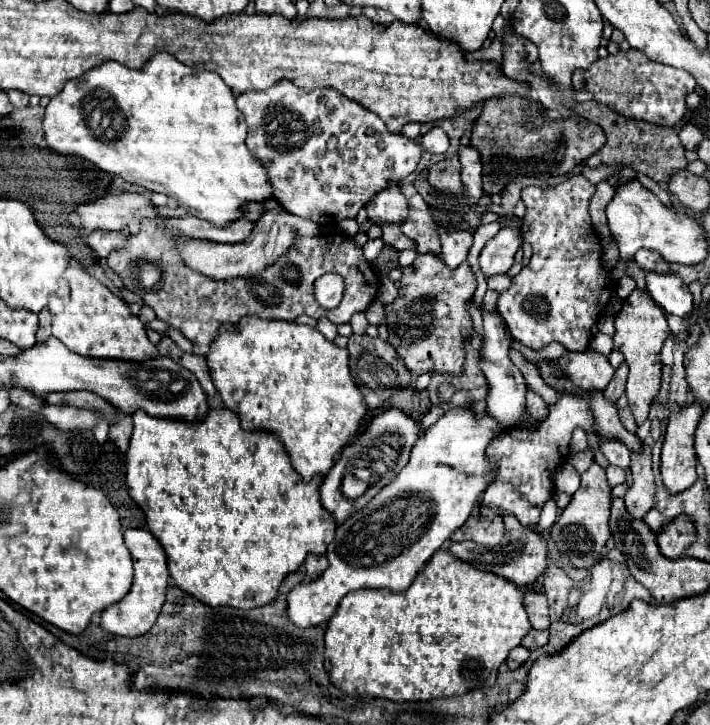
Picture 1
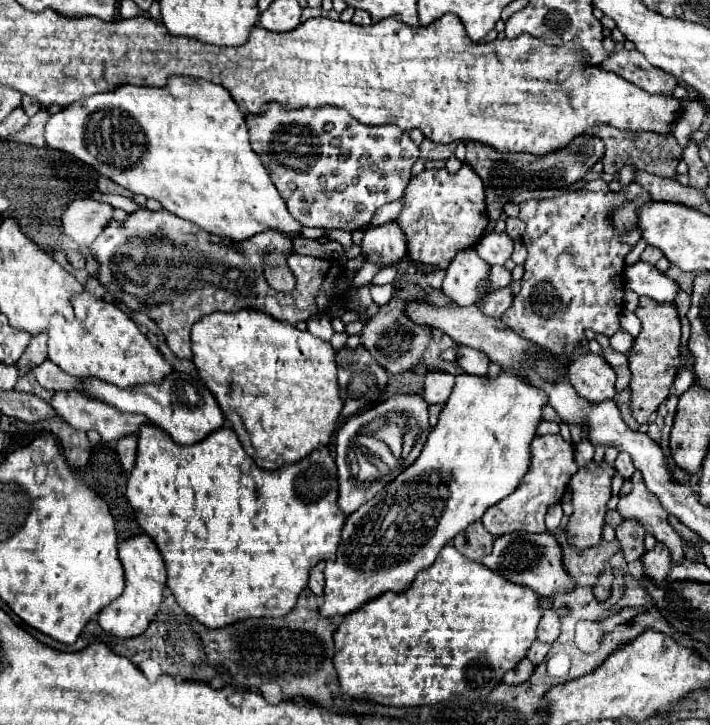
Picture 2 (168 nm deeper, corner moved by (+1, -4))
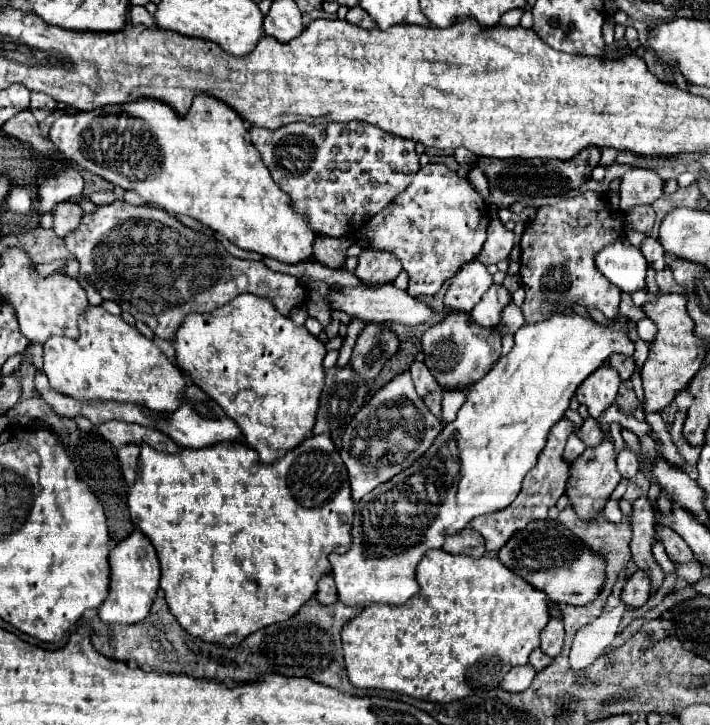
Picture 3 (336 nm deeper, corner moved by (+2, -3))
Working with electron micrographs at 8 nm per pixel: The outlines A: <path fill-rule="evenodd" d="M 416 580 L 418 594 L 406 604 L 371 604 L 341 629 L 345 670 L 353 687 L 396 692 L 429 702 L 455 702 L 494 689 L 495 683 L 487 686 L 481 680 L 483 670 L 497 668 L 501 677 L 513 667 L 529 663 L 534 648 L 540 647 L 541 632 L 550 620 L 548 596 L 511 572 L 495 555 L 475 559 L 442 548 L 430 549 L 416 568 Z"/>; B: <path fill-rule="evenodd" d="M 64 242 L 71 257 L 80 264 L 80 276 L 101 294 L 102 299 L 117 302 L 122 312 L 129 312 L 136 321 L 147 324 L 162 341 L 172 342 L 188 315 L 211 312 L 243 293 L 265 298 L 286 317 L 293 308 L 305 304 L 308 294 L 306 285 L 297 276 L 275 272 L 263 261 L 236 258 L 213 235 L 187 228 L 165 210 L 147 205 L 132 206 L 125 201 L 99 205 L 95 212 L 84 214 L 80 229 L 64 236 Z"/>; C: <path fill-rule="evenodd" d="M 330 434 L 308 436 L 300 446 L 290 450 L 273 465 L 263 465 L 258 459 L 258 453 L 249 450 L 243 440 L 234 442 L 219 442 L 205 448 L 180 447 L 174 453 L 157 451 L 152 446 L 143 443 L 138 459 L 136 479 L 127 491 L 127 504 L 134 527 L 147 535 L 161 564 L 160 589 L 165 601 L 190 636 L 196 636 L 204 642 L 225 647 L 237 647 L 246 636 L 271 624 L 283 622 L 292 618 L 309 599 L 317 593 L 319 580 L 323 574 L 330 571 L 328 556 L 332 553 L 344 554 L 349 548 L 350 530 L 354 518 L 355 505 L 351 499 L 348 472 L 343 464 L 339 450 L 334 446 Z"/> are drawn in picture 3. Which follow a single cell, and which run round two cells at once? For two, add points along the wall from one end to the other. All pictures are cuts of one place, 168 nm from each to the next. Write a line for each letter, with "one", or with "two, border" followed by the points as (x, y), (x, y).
A: one
B: one
C: one

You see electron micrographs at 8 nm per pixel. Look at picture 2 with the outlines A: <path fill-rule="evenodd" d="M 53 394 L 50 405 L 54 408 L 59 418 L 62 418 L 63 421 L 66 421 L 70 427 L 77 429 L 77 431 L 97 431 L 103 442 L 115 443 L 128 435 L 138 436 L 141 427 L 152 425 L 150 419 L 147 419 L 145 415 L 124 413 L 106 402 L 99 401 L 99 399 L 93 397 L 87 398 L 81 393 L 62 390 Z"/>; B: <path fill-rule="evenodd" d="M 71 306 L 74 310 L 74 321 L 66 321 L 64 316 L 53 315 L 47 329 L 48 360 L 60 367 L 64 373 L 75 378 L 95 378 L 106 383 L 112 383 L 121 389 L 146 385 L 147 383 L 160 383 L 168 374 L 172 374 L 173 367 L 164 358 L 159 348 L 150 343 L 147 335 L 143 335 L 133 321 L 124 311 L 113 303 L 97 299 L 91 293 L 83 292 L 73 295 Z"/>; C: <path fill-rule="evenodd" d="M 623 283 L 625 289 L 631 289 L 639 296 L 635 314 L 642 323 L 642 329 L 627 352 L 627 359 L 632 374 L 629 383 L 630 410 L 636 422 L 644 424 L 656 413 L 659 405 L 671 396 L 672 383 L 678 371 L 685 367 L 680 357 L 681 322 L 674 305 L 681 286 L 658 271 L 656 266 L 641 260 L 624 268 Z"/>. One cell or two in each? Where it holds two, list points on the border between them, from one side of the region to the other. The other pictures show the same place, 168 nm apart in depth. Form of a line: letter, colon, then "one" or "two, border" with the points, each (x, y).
A: one
B: one
C: two, border (639, 296), (645, 295), (654, 301), (669, 301), (673, 303)

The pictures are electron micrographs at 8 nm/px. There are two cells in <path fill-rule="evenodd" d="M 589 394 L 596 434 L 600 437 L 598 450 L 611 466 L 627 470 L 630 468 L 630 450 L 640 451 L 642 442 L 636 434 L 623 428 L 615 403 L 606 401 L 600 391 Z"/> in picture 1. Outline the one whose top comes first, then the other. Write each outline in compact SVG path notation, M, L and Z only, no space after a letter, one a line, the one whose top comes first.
M590 391L591 410L595 418L596 434L600 438L607 436L619 439L625 443L629 450L640 451L642 442L634 433L629 433L618 417L617 406L615 403L606 401L600 391Z
M607 436L600 438L599 451L607 458L611 466L627 470L630 468L630 450L625 443Z

